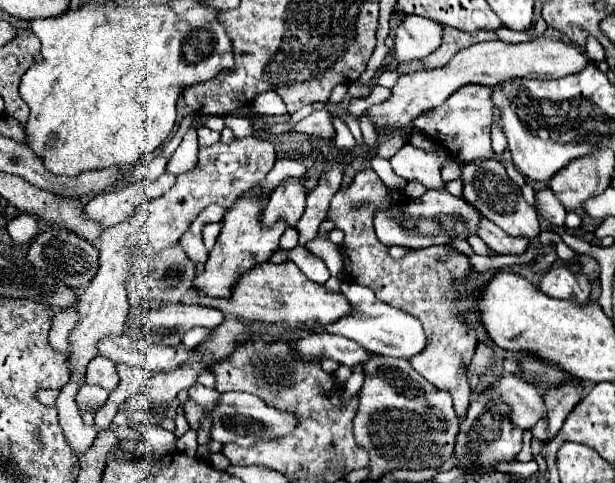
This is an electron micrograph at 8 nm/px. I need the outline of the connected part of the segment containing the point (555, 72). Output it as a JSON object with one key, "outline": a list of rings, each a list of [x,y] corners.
{"outline":[[[536,36],[522,44],[508,44],[502,40],[480,42],[460,50],[450,60],[450,64],[438,70],[420,70],[414,74],[400,76],[392,88],[392,98],[378,106],[372,106],[366,114],[380,128],[406,128],[412,124],[414,116],[420,116],[422,112],[440,106],[460,86],[466,86],[466,84],[494,86],[494,84],[500,84],[502,80],[508,80],[510,76],[562,78],[566,74],[580,72],[582,68],[586,68],[586,64],[590,64],[590,58],[580,46],[572,42],[564,42],[564,40],[554,40],[548,36]]]}

